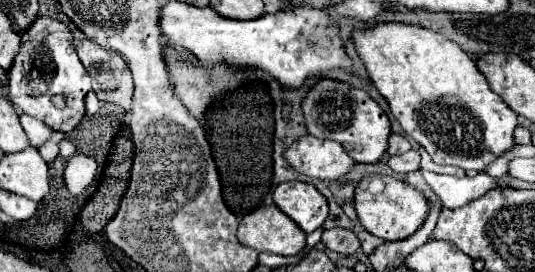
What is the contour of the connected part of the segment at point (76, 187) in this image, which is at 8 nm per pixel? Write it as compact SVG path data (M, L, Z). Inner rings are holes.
M70 140L60 142L60 156L68 160L63 173L66 187L71 195L78 196L94 182L96 160L80 154Z

